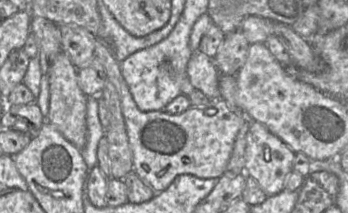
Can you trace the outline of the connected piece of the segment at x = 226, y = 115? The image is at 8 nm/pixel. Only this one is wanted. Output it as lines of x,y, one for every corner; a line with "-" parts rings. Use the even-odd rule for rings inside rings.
97,38
95,57
101,62
108,81
115,86
119,94
129,145
133,155
133,171
146,182
155,193
166,190
174,179
181,174
190,174
203,179
219,179
224,175
232,154
236,136
243,123
243,117
240,113
232,110
221,98
210,99
211,101
203,106
191,106
180,114
169,114
165,112
165,110
141,111
137,107
121,74
120,63
115,59
112,49

